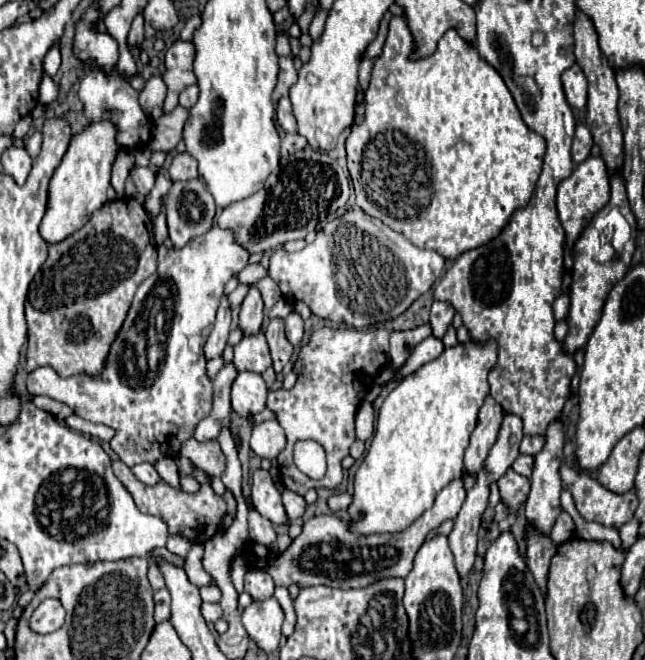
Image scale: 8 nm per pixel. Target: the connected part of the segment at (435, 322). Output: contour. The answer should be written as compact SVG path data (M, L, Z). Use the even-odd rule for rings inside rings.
M433 302L431 318L429 318L429 324L431 324L431 330L433 330L431 334L441 340L445 336L447 328L453 322L453 316L455 316L455 310L449 302Z

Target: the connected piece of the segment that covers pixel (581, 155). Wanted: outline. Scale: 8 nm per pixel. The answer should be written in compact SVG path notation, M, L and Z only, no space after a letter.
M579 124L575 128L575 140L573 140L573 150L571 150L571 156L573 156L573 162L575 164L581 164L589 152L591 152L591 146L593 146L593 138L591 138L591 132L587 126Z

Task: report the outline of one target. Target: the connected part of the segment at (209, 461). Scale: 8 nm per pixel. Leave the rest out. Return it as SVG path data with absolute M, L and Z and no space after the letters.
M195 438L185 440L179 448L179 454L195 462L195 466L199 466L209 476L219 478L225 470L225 456L215 440L209 440L209 442L199 442Z

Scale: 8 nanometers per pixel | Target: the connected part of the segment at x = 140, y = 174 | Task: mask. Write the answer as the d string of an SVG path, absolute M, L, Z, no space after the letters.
M135 168L133 170L133 180L135 180L135 186L139 190L139 196L145 198L155 184L155 174L149 168Z

